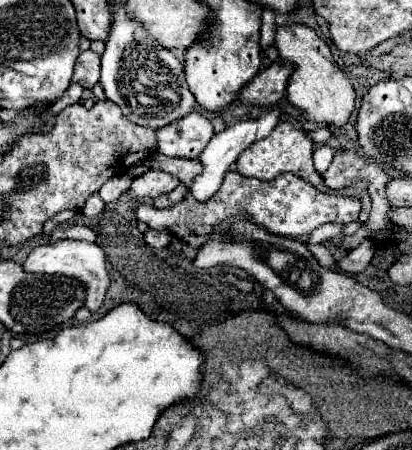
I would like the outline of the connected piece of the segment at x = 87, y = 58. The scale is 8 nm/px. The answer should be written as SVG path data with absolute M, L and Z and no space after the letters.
M83 51L77 57L75 63L75 73L73 73L73 83L79 83L85 89L93 89L99 85L99 67L101 67L101 57L93 51Z

